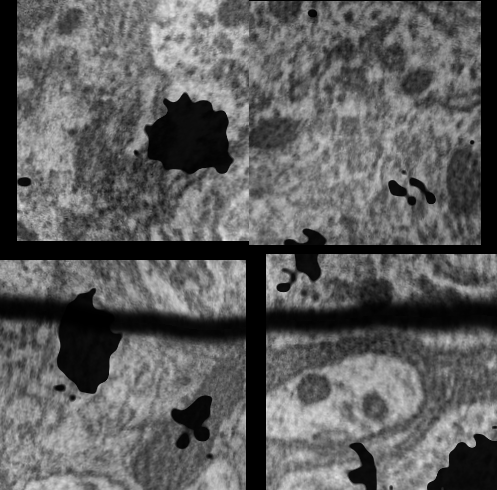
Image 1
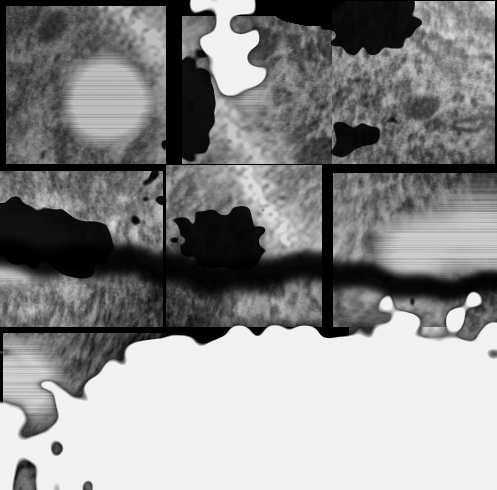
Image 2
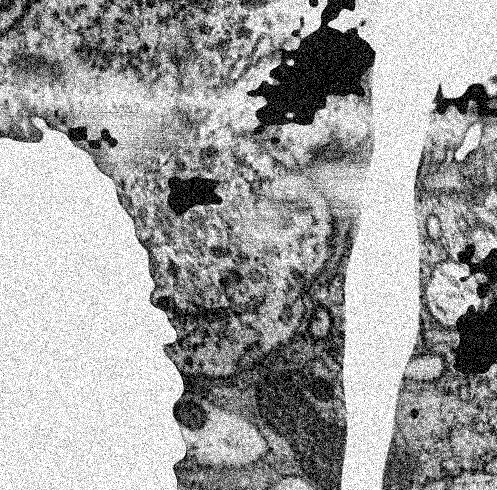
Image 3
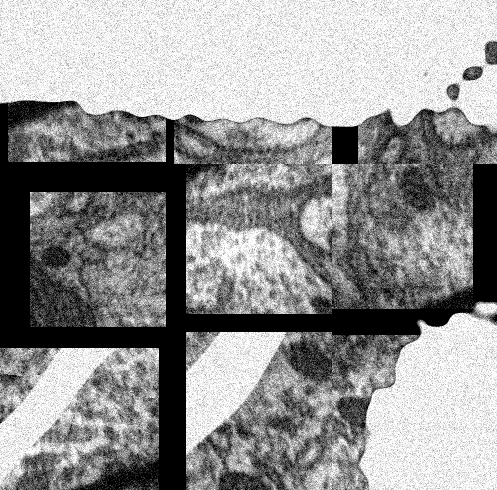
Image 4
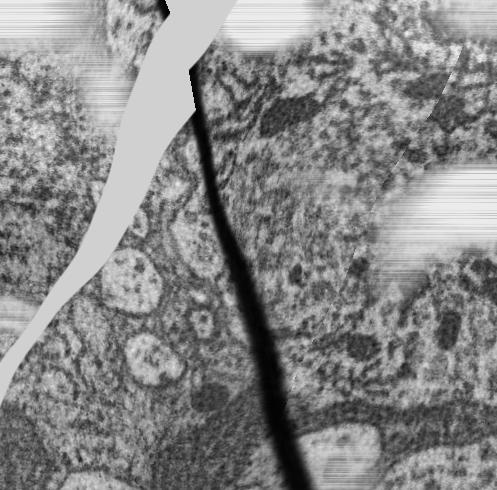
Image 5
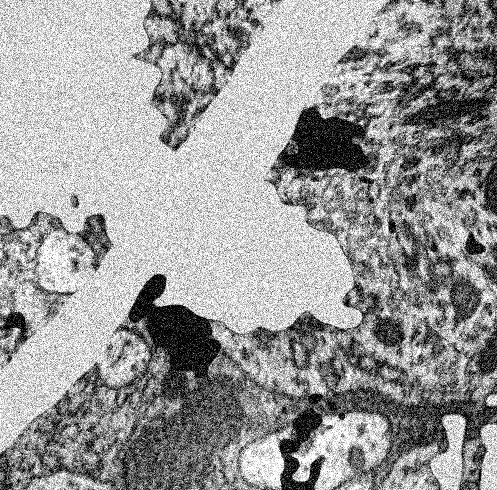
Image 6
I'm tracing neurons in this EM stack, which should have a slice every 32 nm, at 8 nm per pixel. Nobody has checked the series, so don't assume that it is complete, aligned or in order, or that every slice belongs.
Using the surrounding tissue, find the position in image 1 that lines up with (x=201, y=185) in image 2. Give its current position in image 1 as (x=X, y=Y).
(x=229, y=198)

